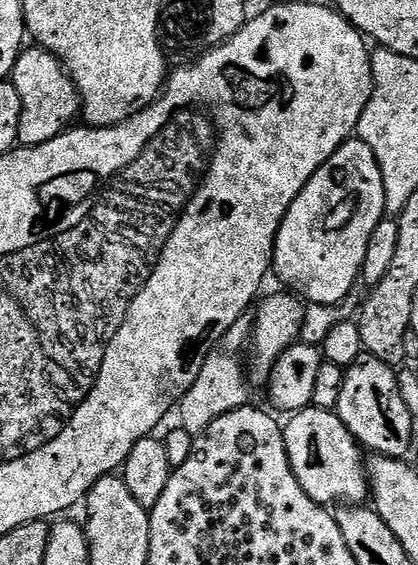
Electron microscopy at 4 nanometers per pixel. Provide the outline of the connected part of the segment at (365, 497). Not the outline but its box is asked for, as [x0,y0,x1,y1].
[283,405,370,508]

